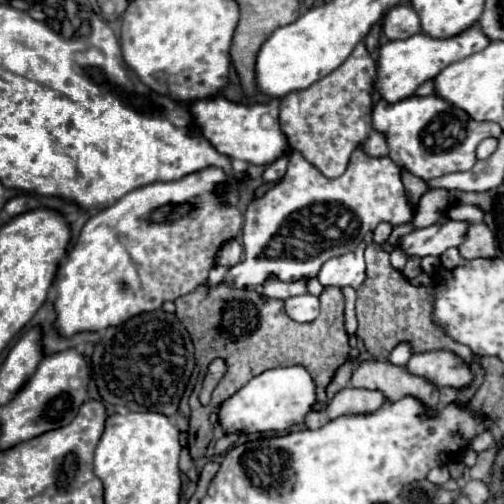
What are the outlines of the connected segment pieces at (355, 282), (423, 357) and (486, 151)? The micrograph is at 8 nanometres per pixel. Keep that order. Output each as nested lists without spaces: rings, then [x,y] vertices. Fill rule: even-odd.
[[[360,243],[354,251],[328,259],[318,273],[318,281],[324,287],[328,287],[328,285],[334,285],[334,287],[350,285],[354,289],[360,287],[366,279],[364,249],[366,249],[366,243]]]
[[[450,351],[414,353],[404,365],[408,373],[426,379],[436,387],[466,387],[472,381],[470,367]]]
[[[486,139],[486,141],[482,141],[480,145],[478,145],[478,149],[476,149],[476,155],[478,155],[478,159],[482,159],[482,157],[490,157],[494,151],[496,151],[496,147],[498,147],[498,139]]]

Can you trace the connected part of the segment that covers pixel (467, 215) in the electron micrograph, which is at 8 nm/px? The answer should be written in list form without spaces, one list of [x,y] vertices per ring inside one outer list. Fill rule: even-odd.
[[[454,203],[454,205],[450,205],[450,207],[446,209],[446,217],[452,219],[452,221],[480,223],[480,221],[484,219],[484,213],[482,213],[482,209],[480,209],[478,205],[470,205],[470,203],[458,205],[458,203]]]

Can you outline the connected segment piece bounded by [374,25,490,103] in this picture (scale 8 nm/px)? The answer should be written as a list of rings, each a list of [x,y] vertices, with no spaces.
[[[478,25],[474,29],[466,29],[466,33],[460,33],[458,37],[450,37],[446,41],[434,41],[432,37],[426,37],[424,33],[418,33],[414,37],[402,39],[402,41],[388,41],[380,47],[378,53],[378,73],[374,79],[374,91],[388,103],[398,103],[406,97],[412,97],[414,91],[424,83],[434,79],[444,67],[482,51],[490,41],[478,33]]]

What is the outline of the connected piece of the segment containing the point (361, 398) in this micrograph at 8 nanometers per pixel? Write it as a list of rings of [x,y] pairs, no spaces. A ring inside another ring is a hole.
[[[346,387],[342,391],[336,393],[336,397],[328,403],[328,407],[318,413],[318,411],[310,411],[304,419],[304,425],[308,429],[320,429],[322,425],[326,425],[332,419],[338,419],[342,415],[366,415],[366,413],[374,413],[382,407],[384,397],[378,391],[368,391],[368,389],[354,389],[354,387]]]

